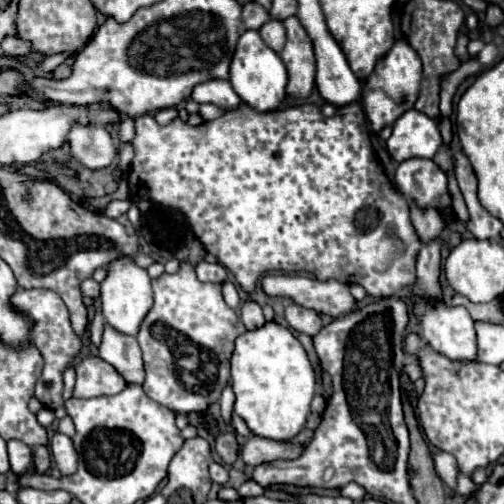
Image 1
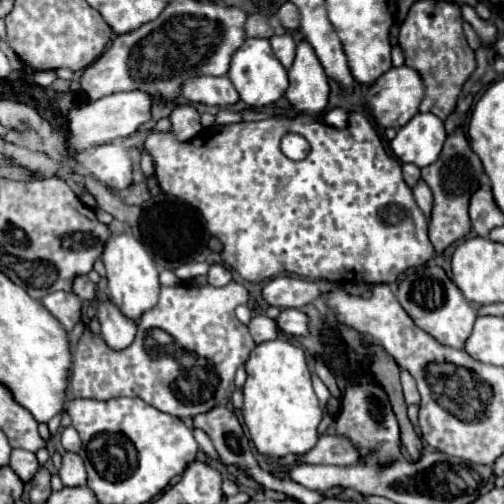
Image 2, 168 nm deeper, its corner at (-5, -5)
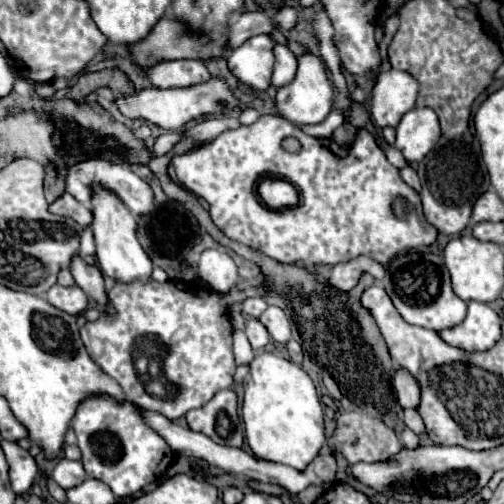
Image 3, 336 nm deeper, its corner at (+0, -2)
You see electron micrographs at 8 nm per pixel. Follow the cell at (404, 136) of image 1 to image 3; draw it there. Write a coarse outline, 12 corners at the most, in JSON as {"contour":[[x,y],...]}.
{"contour":[[413,108],[397,126],[395,148],[413,164],[441,132],[431,108]]}

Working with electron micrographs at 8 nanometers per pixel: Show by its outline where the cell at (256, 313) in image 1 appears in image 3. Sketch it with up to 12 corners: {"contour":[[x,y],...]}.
{"contour":[[249,318],[247,334],[253,350],[263,350],[271,338],[257,318]]}

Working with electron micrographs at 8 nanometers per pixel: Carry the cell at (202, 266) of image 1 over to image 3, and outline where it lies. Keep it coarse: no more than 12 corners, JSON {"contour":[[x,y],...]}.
{"contour":[[219,250],[199,258],[199,278],[215,292],[237,280],[235,262]]}

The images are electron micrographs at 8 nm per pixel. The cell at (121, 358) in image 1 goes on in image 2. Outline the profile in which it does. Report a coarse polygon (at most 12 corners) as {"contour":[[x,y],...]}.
{"contour":[[110,299],[98,301],[102,337],[112,349],[134,341],[136,323]]}

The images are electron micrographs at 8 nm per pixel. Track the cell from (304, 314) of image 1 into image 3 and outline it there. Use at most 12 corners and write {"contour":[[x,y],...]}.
{"contour":[[269,306],[259,320],[277,342],[289,342],[291,318]]}

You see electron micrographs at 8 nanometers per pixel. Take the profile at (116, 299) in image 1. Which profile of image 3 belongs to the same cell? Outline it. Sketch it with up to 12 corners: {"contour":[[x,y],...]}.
{"contour":[[95,188],[91,226],[101,272],[149,282],[153,264],[137,222],[113,192]]}

